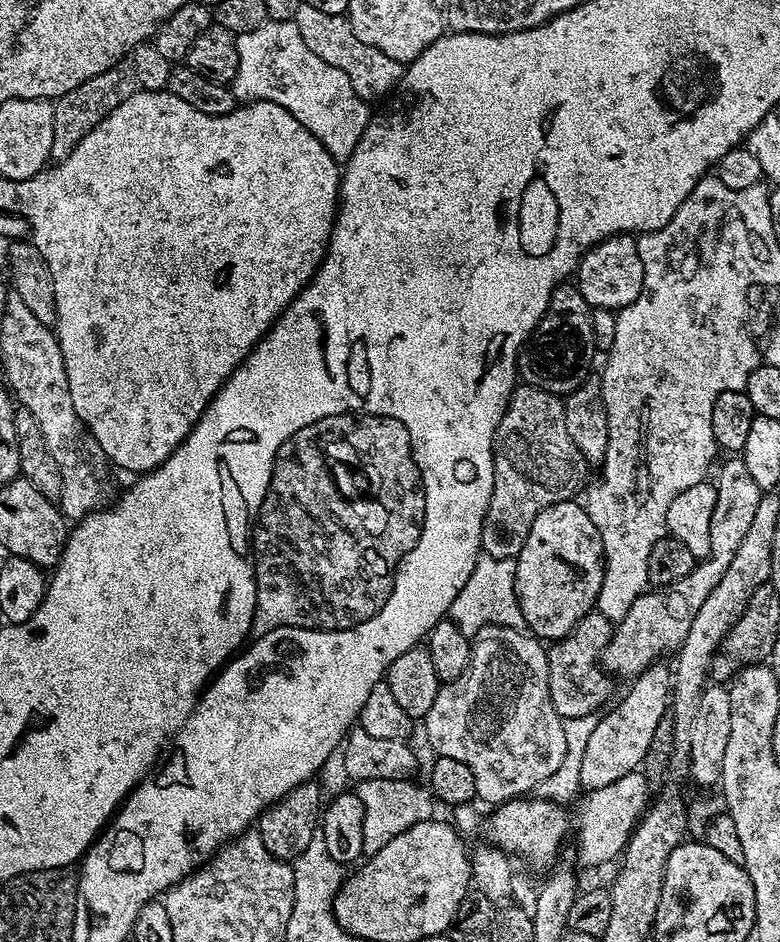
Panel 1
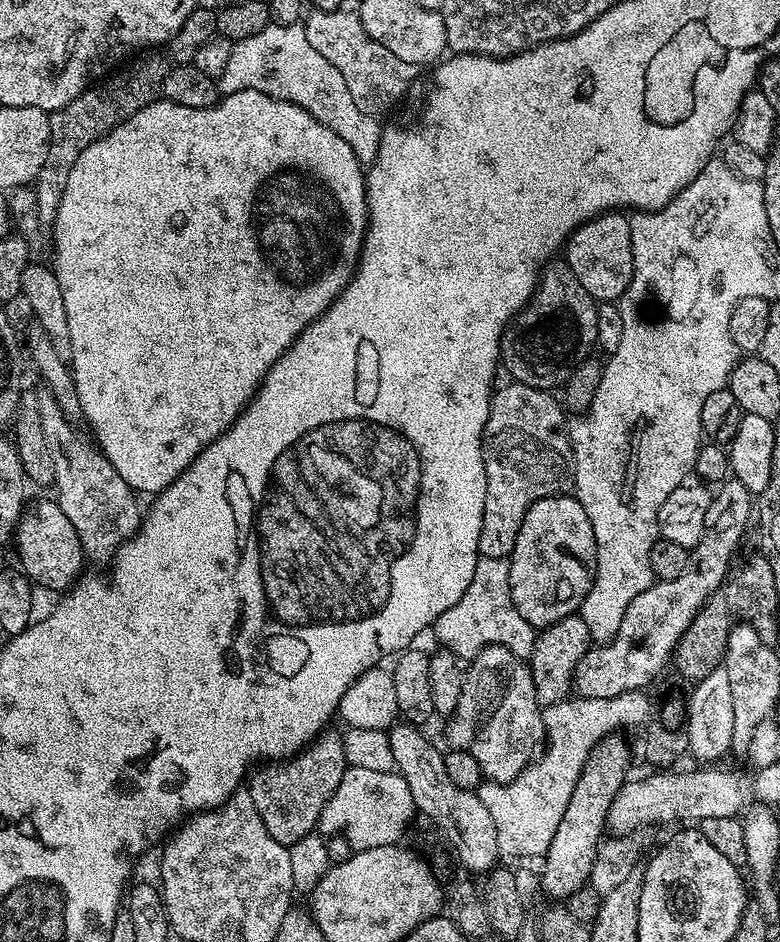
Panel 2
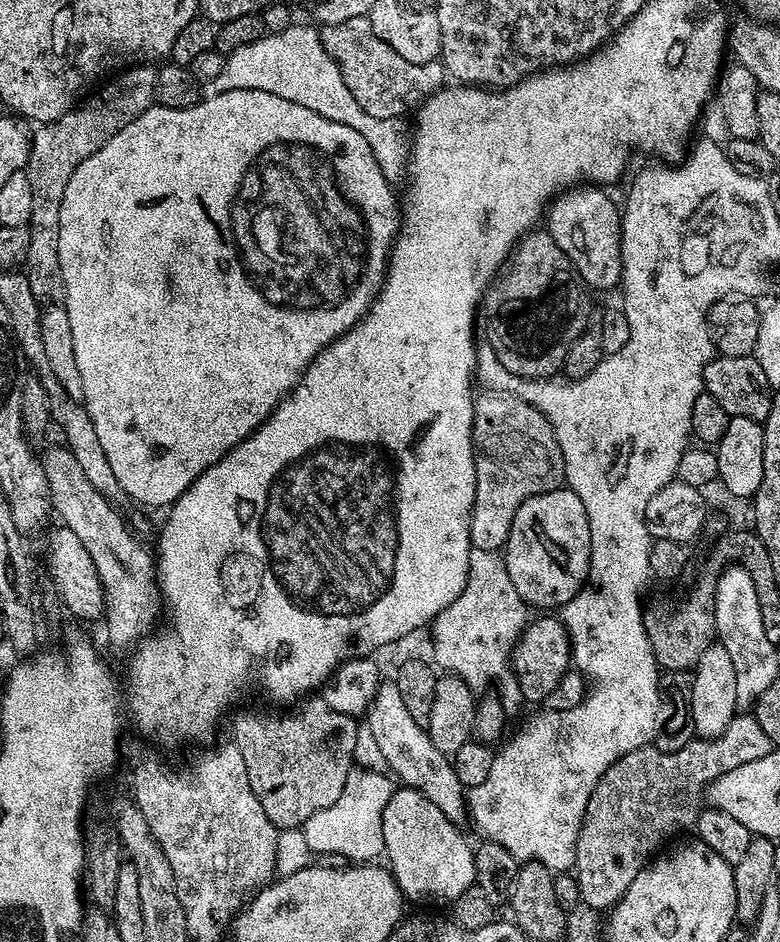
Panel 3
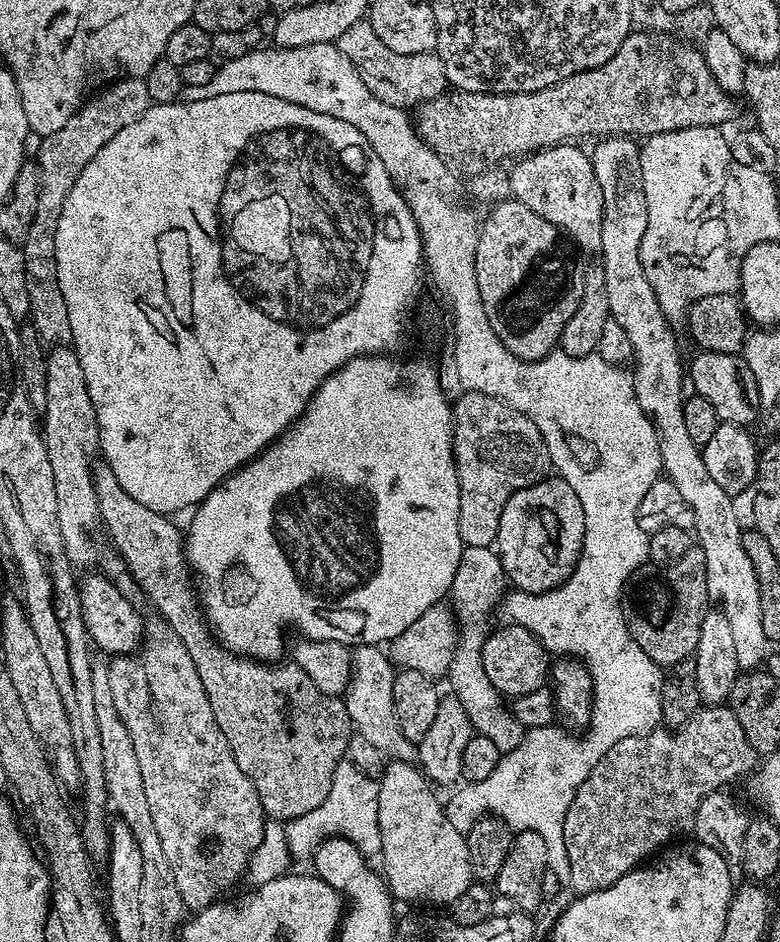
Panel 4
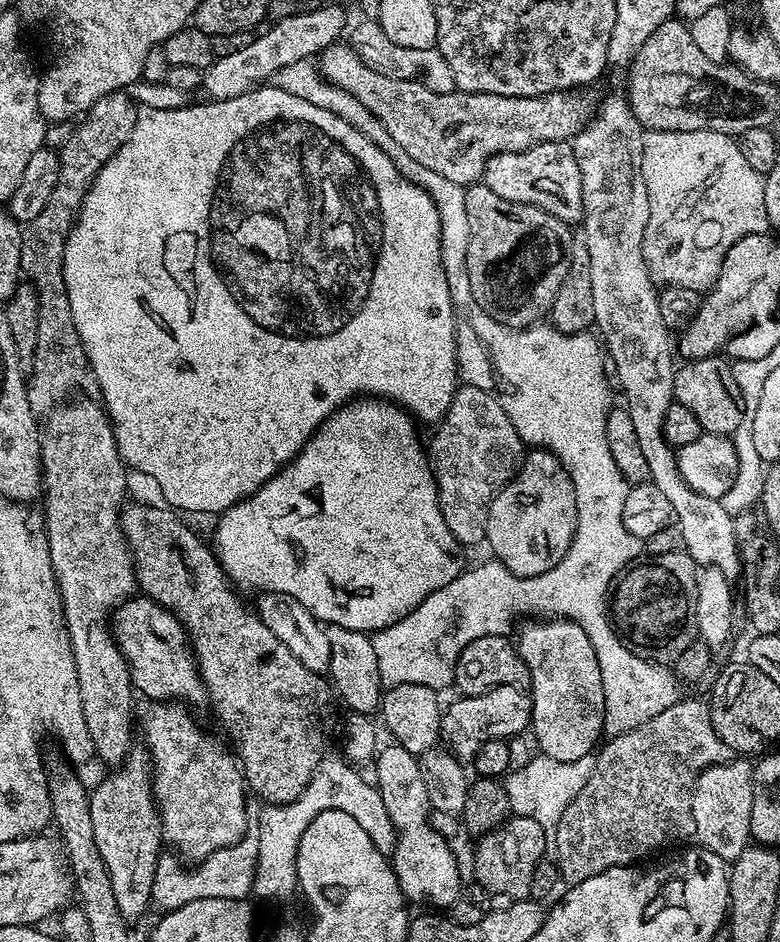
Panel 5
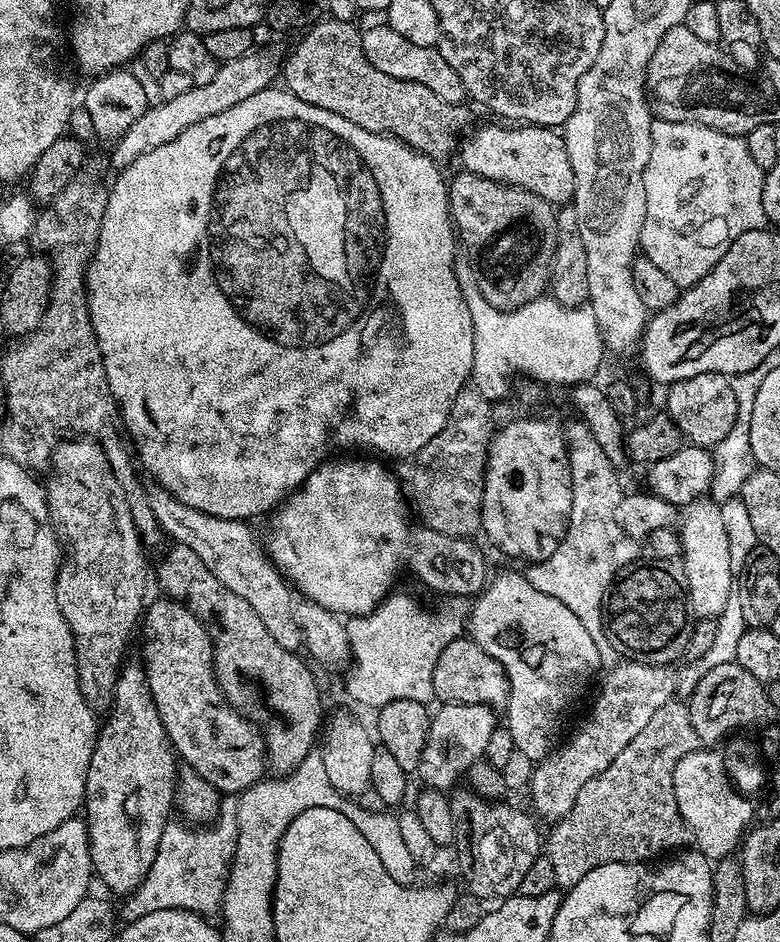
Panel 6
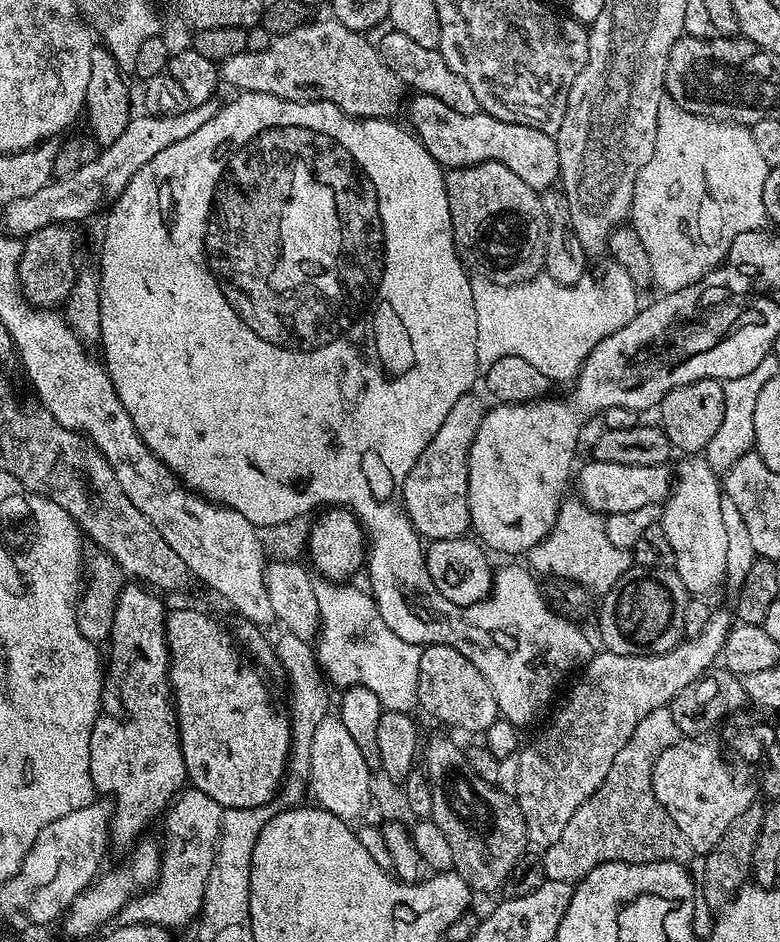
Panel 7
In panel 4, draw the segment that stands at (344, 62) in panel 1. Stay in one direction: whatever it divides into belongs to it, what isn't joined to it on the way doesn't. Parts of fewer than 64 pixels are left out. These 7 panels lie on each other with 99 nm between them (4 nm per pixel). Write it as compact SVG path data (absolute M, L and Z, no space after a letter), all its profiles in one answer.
M367 19L350 26L350 30L340 36L338 46L342 54L346 54L350 62L354 62L354 70L358 70L362 82L366 82L366 90L370 90L374 98L380 98L390 106L412 110L449 91L446 66L442 66L442 58L435 51L398 54L395 50L390 50L390 46L385 46L378 34L374 34L374 26Z

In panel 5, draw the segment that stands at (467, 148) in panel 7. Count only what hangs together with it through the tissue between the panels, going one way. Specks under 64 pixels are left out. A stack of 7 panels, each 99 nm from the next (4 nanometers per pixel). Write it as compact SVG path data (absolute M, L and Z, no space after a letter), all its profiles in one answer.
M566 140L558 142L542 142L538 146L530 146L521 152L503 152L490 162L486 162L484 179L482 181L498 198L506 198L506 202L522 202L533 204L558 218L562 223L572 226L584 219L584 207L582 206L582 174L578 174L578 162L574 158L574 150L571 143Z

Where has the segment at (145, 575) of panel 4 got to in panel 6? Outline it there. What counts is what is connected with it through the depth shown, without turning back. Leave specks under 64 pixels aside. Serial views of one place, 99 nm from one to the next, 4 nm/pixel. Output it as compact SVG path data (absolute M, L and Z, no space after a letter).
M178 543L171 545L172 549L164 556L160 565L155 565L154 580L160 583L160 588L165 597L170 600L182 602L198 622L208 631L208 637L212 643L212 665L218 686L229 704L240 715L252 721L256 725L263 741L266 764L273 773L287 774L293 772L302 762L302 758L308 752L313 751L318 737L322 731L322 713L320 714L320 688L312 677L312 672L299 660L296 652L286 650L274 642L270 630L258 618L258 613L247 604L234 590L226 590L214 574L210 574L209 568L203 564L202 558L194 554L186 546Z

